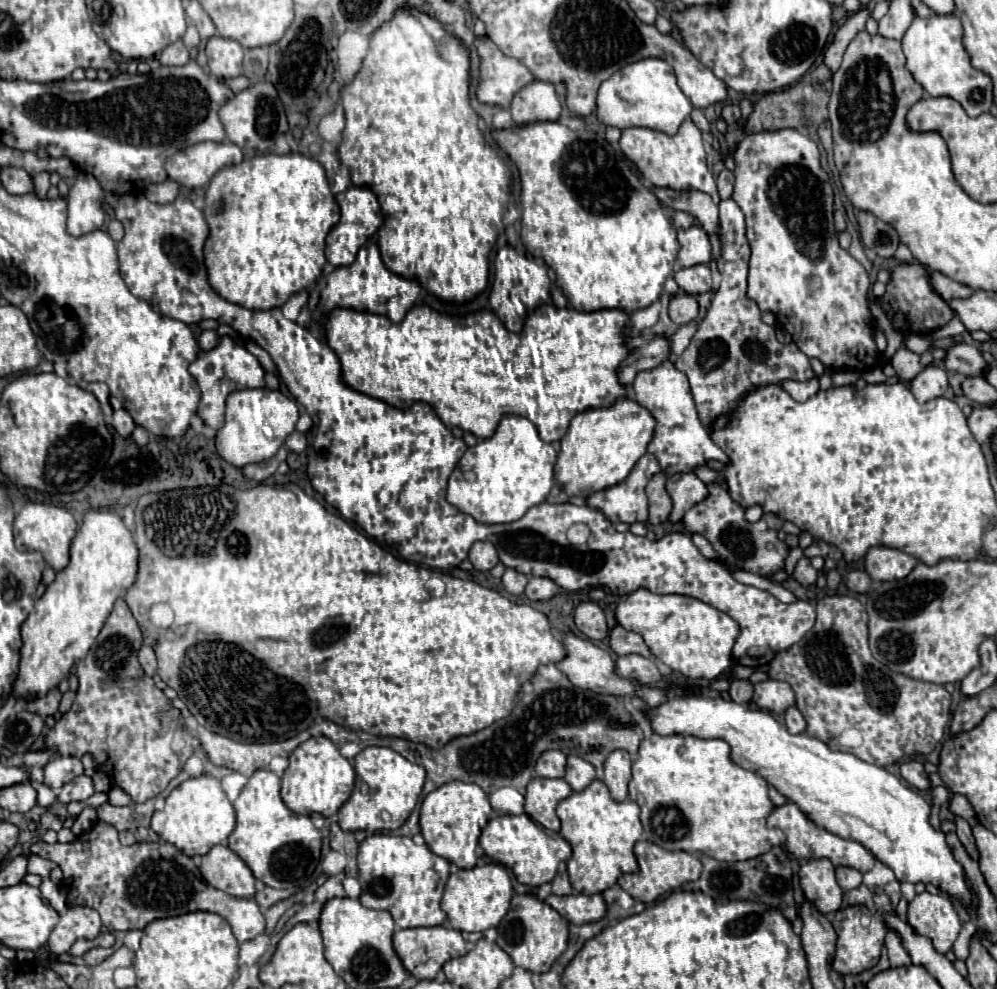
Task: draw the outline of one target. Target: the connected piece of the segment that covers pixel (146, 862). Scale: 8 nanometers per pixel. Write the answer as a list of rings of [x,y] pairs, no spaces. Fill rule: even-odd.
[[[96,822],[94,830],[88,830],[80,834],[74,842],[68,844],[46,844],[46,842],[36,842],[32,846],[32,852],[56,862],[62,872],[64,872],[64,894],[66,894],[66,904],[68,906],[90,906],[98,910],[102,924],[108,930],[142,930],[146,924],[158,918],[168,918],[168,916],[180,916],[188,912],[214,912],[220,914],[232,928],[234,936],[238,942],[252,940],[260,934],[264,934],[264,916],[256,904],[254,898],[236,898],[230,896],[222,890],[212,888],[206,884],[192,862],[192,858],[184,856],[176,846],[160,840],[160,842],[136,842],[132,846],[122,846],[118,840],[118,830],[106,822]]]

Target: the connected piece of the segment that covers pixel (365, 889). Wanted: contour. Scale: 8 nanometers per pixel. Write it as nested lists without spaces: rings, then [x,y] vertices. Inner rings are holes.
[[[372,834],[358,847],[358,872],[362,886],[360,902],[366,908],[390,912],[398,928],[444,924],[446,914],[440,908],[440,900],[450,874],[450,862],[436,856],[426,844],[418,846],[406,836]]]

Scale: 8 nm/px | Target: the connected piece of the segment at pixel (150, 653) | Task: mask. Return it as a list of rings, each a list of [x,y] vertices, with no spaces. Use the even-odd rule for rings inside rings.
[[[142,646],[140,648],[140,654],[138,654],[138,662],[144,670],[146,676],[154,676],[156,674],[156,656],[154,656],[154,650],[150,646]]]

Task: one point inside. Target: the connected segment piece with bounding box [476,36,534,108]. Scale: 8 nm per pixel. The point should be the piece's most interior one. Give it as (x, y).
(500, 76)

